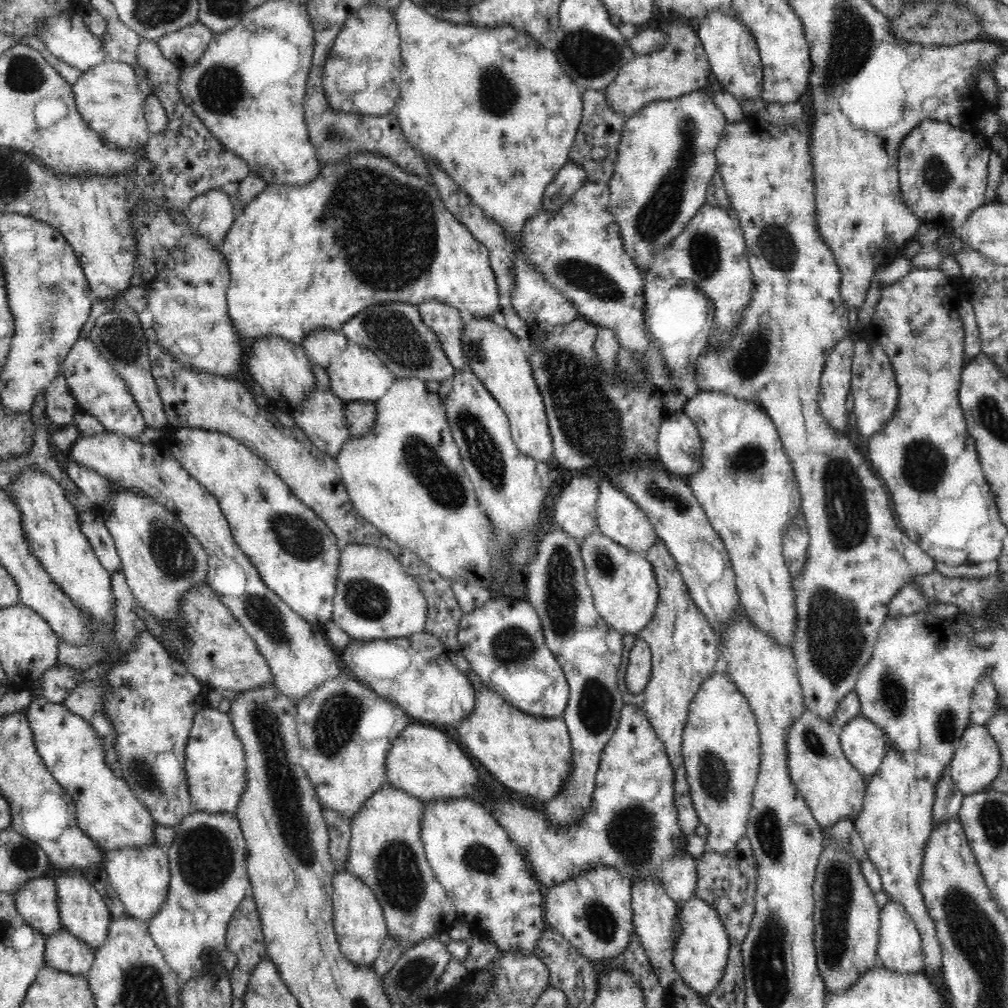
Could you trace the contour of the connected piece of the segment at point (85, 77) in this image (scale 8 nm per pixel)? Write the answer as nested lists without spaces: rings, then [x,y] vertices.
[[[105,60],[90,68],[72,85],[76,109],[107,144],[134,152],[145,147],[151,134],[145,119],[145,96],[138,89],[137,76],[130,64]]]

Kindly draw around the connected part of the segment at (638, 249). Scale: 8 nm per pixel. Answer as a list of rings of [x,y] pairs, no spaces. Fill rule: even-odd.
[[[704,89],[675,99],[648,103],[626,119],[618,149],[618,160],[614,166],[614,174],[608,182],[609,209],[619,226],[626,252],[644,272],[649,270],[656,252],[667,247],[707,204],[706,193],[710,180],[718,170],[715,150],[726,125],[724,112],[716,106]]]

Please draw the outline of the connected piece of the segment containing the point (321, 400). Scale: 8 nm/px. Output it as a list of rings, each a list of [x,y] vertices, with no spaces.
[[[316,387],[290,413],[294,417],[295,426],[302,429],[316,447],[331,457],[336,457],[344,448],[346,440],[350,442],[350,438],[353,438],[346,426],[344,404],[345,401],[330,389]]]

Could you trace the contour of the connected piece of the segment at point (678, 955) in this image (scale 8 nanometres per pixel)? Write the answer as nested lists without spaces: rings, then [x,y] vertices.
[[[698,896],[679,904],[678,914],[682,934],[678,936],[674,946],[674,966],[687,986],[707,996],[724,977],[730,954],[730,937],[714,907]]]

